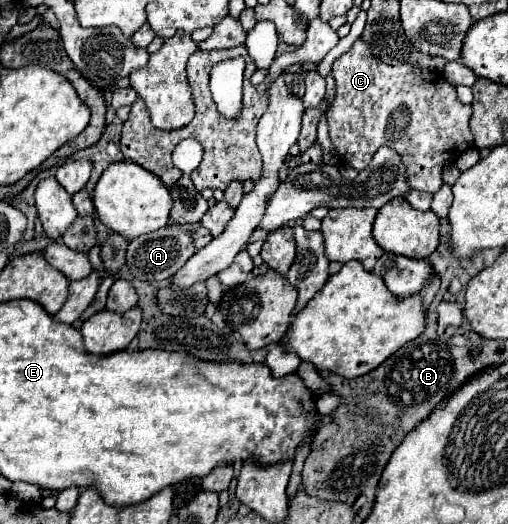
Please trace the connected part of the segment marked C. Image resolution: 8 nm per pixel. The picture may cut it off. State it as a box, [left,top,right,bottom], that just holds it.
[327,38,473,194]

